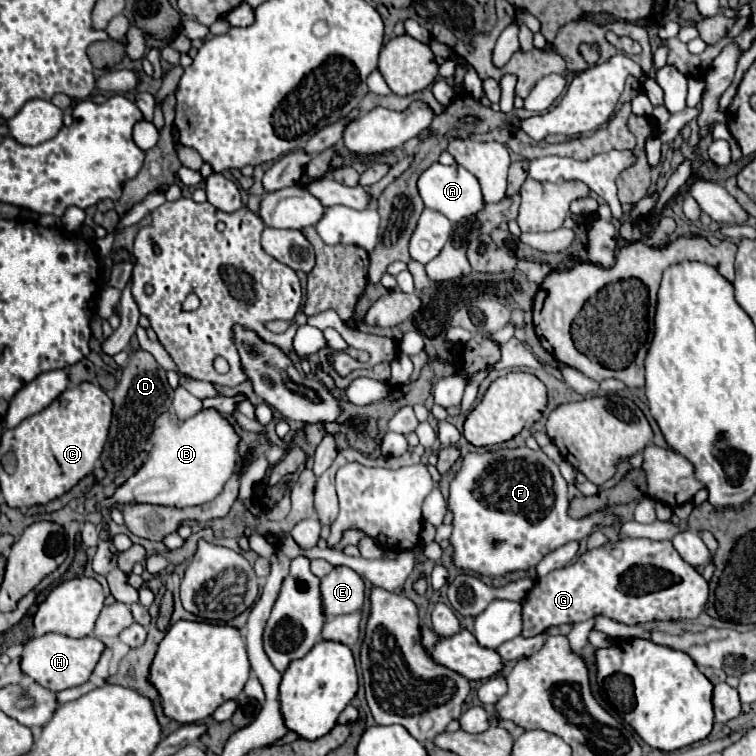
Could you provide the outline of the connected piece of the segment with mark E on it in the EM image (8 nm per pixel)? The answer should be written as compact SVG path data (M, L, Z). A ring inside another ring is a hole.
M334 567L332 573L322 577L320 593L326 617L356 613L364 603L364 581L348 567Z

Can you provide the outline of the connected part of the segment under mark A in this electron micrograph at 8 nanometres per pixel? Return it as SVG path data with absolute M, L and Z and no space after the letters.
M434 163L430 165L418 179L418 189L422 195L422 201L428 209L438 211L442 215L446 215L452 223L458 223L466 217L476 215L482 207L484 207L484 197L482 197L482 187L478 183L478 179L466 171L462 165L442 165L442 163Z

